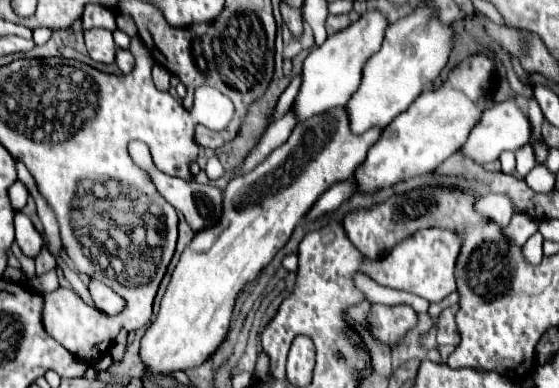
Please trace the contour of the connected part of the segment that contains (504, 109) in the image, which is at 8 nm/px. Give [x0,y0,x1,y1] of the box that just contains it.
[461,97,531,163]

